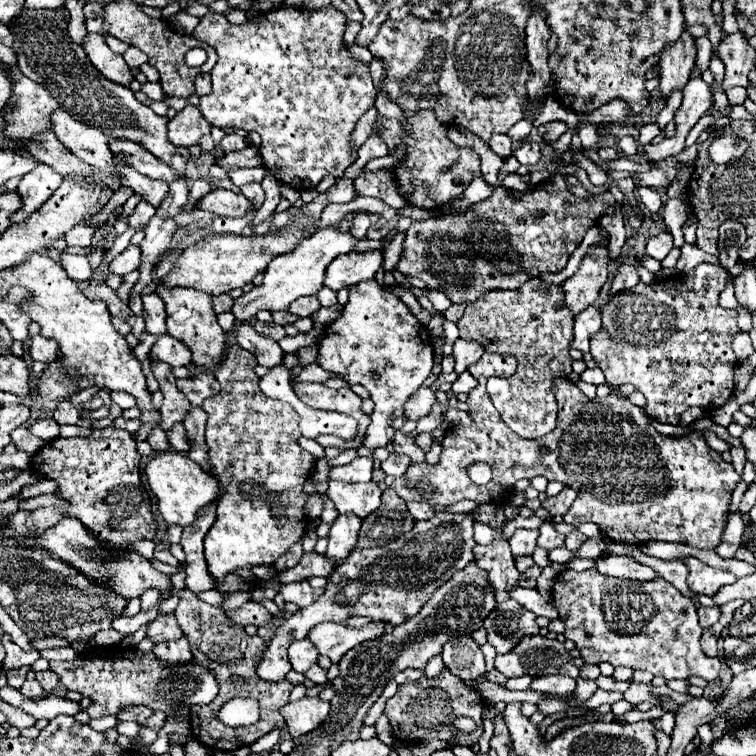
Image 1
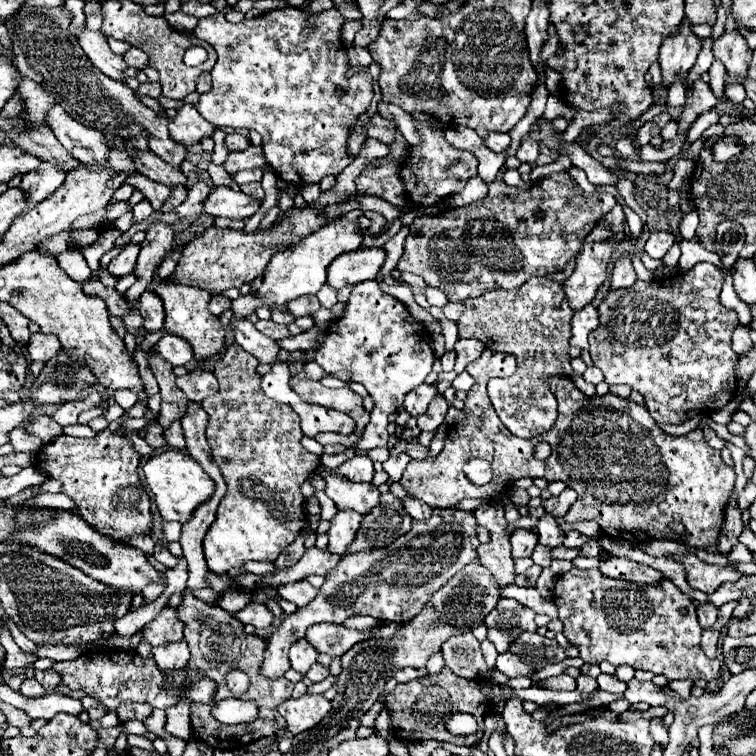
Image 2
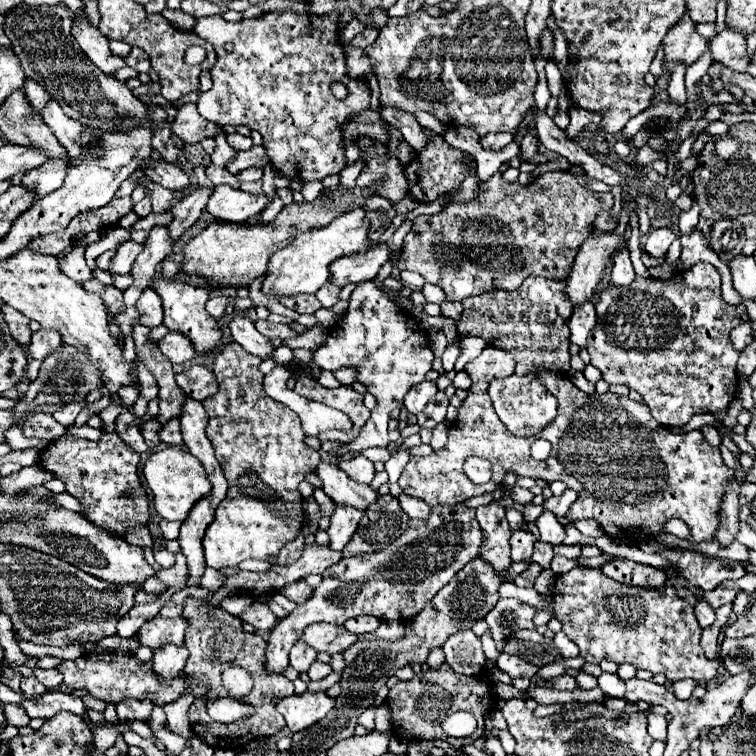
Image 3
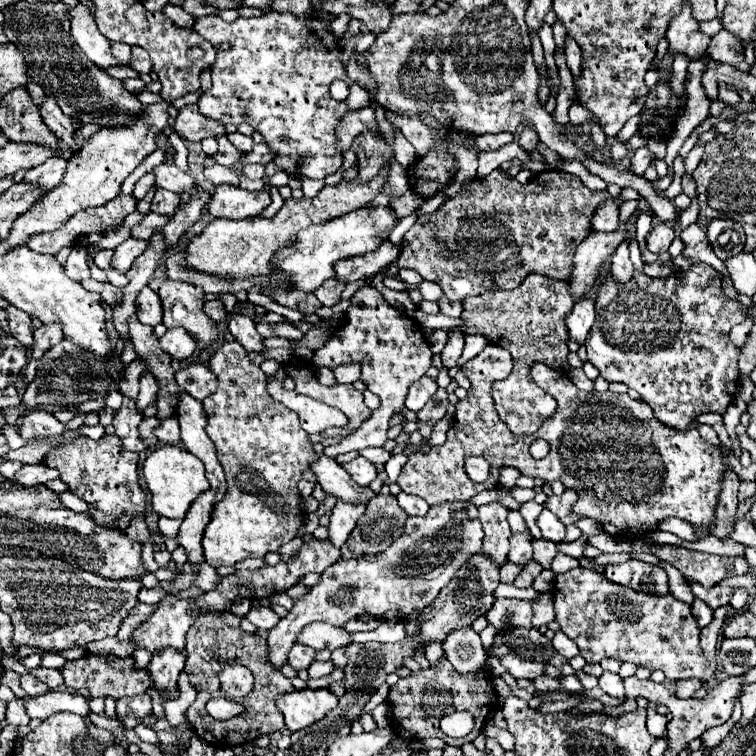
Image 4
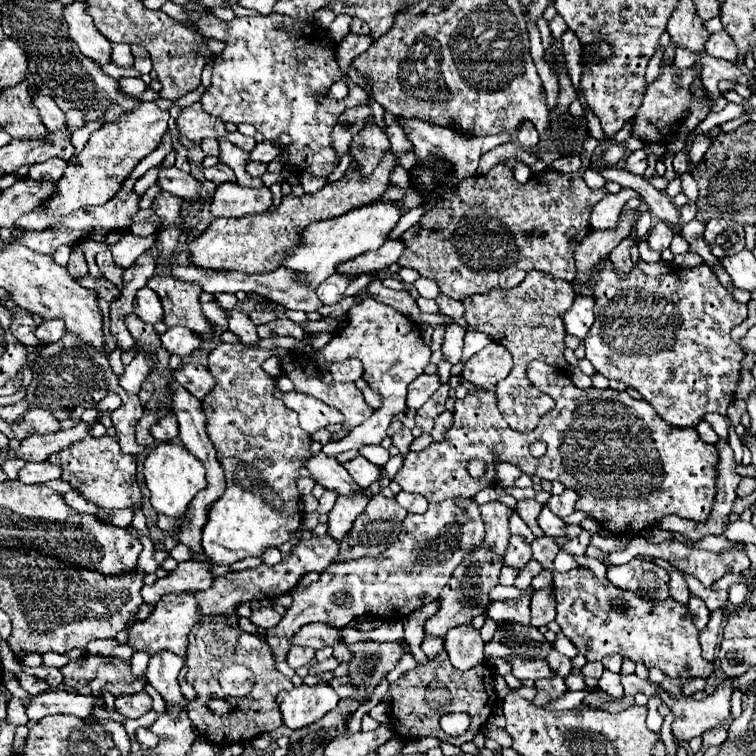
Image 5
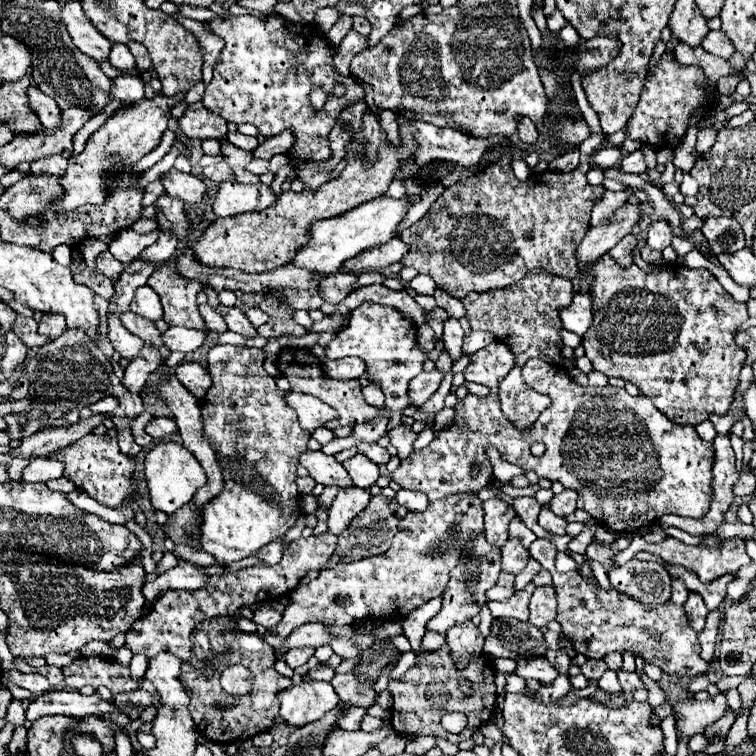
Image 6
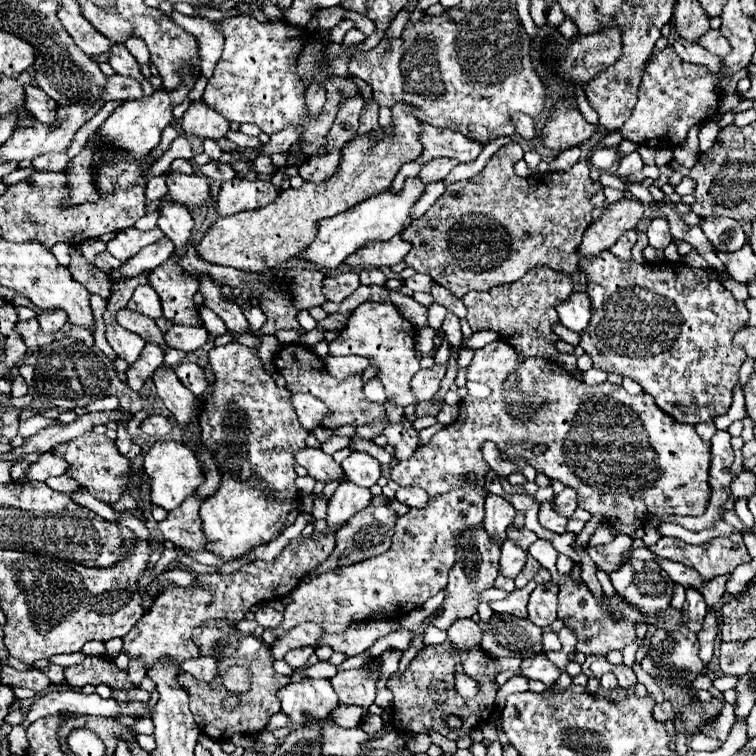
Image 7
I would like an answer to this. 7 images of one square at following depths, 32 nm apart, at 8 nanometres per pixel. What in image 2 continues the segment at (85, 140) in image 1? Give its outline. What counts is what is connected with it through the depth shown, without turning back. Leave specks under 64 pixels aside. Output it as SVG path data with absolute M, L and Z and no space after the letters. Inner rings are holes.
M54 104L46 112L46 122L60 140L60 144L80 162L84 164L104 164L108 148L104 144L106 136L100 130L86 128L68 116L60 104Z

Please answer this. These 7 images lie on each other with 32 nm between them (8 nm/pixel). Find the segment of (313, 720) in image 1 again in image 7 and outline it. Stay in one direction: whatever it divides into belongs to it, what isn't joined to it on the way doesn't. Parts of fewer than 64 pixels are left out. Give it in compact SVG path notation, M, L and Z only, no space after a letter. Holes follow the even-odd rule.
M304 676L296 684L286 684L278 690L282 712L290 716L290 722L304 724L304 714L312 718L326 718L336 706L338 696L328 678Z

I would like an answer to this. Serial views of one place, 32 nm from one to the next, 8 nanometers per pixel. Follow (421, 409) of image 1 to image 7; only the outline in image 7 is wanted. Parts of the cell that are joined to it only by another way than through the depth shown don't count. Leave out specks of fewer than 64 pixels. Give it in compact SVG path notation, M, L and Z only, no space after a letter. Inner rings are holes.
M434 364L432 368L422 368L412 378L412 392L418 396L418 402L434 398L434 394L440 390L440 380L446 374L444 364Z

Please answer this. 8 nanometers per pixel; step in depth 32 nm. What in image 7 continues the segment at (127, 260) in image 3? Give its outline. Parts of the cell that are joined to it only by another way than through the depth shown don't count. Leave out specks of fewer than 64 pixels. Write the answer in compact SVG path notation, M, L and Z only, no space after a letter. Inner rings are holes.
M126 228L120 234L116 234L114 240L106 242L106 250L118 258L120 262L128 260L128 256L134 256L136 252L140 252L140 248L158 242L164 236L164 232L160 228L152 228L146 232L140 232L138 228Z

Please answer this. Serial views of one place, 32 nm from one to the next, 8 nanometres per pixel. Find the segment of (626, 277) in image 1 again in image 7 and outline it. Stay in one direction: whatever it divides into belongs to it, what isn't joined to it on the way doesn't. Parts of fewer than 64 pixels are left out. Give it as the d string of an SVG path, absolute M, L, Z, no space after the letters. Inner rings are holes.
M632 228L632 230L626 230L626 232L618 238L618 242L610 248L610 252L622 256L622 260L628 260L628 258L632 258L632 256L630 256L630 250L632 250L634 242L636 242L636 230L634 230L634 228Z

